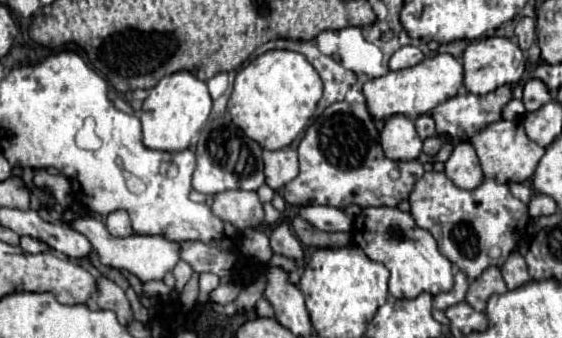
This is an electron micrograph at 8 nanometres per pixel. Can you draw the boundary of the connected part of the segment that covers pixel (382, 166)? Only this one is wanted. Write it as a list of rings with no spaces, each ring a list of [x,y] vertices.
[[[347,102],[331,104],[305,132],[299,142],[299,174],[295,180],[285,184],[283,198],[291,206],[309,206],[309,204],[327,204],[337,208],[347,208],[349,204],[357,204],[361,208],[367,206],[397,206],[401,200],[407,200],[415,182],[423,176],[423,166],[419,160],[411,162],[395,162],[389,160],[379,146],[377,126],[365,104],[355,102],[355,132],[353,132],[353,108]]]

